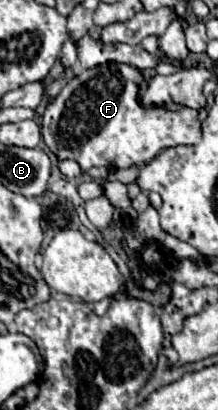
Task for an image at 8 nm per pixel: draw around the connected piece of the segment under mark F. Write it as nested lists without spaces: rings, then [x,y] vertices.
[[[104,63],[92,69],[82,71],[76,75],[60,95],[46,107],[42,117],[42,137],[50,151],[58,159],[74,159],[82,171],[92,167],[108,167],[108,169],[126,169],[132,165],[146,165],[150,163],[162,149],[176,147],[176,145],[194,145],[200,141],[200,121],[198,111],[190,107],[182,107],[178,111],[170,111],[166,107],[144,107],[138,91],[142,83],[142,71],[128,65],[128,63]]]

